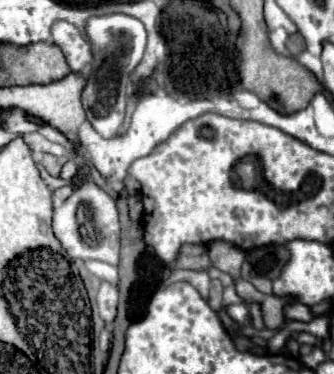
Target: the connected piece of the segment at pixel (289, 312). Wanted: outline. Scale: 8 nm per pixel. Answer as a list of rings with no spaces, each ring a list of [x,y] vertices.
[[[294,302],[294,304],[288,304],[284,308],[284,316],[286,320],[302,320],[302,322],[308,322],[312,320],[312,312],[308,306],[300,304],[300,302]]]

